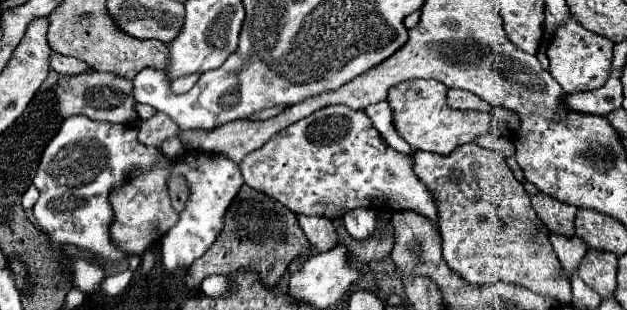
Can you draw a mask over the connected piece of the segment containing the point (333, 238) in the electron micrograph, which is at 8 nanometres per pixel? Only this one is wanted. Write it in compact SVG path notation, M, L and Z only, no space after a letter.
M297 216L299 220L299 226L303 228L307 240L309 240L309 252L301 254L299 258L295 258L291 264L289 264L289 272L295 274L303 262L311 256L317 256L317 254L323 254L331 248L335 248L341 238L333 226L333 222L329 218L321 218L321 216Z

